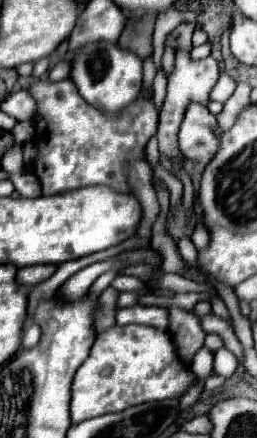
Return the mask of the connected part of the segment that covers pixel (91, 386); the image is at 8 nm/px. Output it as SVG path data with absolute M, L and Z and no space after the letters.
M140 324L112 326L98 334L90 356L74 376L70 404L72 422L122 412L144 402L180 398L194 382L194 372L180 360L168 330Z

